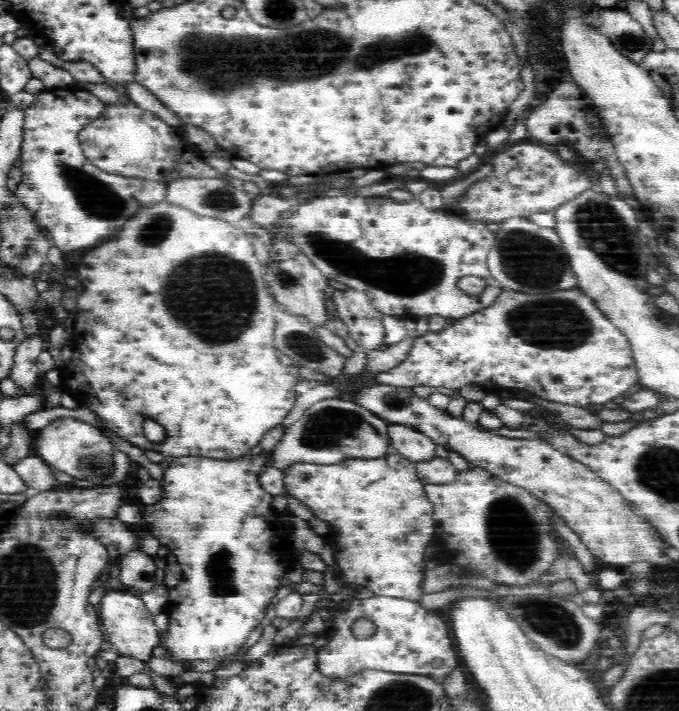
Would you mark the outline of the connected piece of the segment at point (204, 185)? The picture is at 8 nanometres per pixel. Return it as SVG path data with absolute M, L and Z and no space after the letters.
M184 178L168 183L164 195L164 204L186 210L201 218L210 218L216 221L226 222L237 227L240 220L251 213L253 199L248 197L244 190L233 187L229 182L216 178Z

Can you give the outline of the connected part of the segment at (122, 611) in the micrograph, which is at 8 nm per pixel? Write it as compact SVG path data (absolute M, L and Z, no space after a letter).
M109 589L98 609L104 640L112 643L119 655L147 662L154 657L154 647L163 645L162 632L155 624L155 617L146 609L140 597L123 589Z

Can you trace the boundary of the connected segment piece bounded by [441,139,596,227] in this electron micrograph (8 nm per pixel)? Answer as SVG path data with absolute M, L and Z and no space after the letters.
M533 139L522 140L501 154L497 152L492 163L494 170L490 176L474 182L465 195L450 206L443 204L441 209L453 217L480 221L495 227L512 218L553 212L575 196L596 189L588 176L579 174L573 164L567 165L558 154Z

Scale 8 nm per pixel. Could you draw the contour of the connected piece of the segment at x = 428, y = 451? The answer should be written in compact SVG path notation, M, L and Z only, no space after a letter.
M387 422L386 435L388 435L388 452L403 454L411 461L428 460L435 456L436 443L434 439L420 432L417 426L403 422Z

